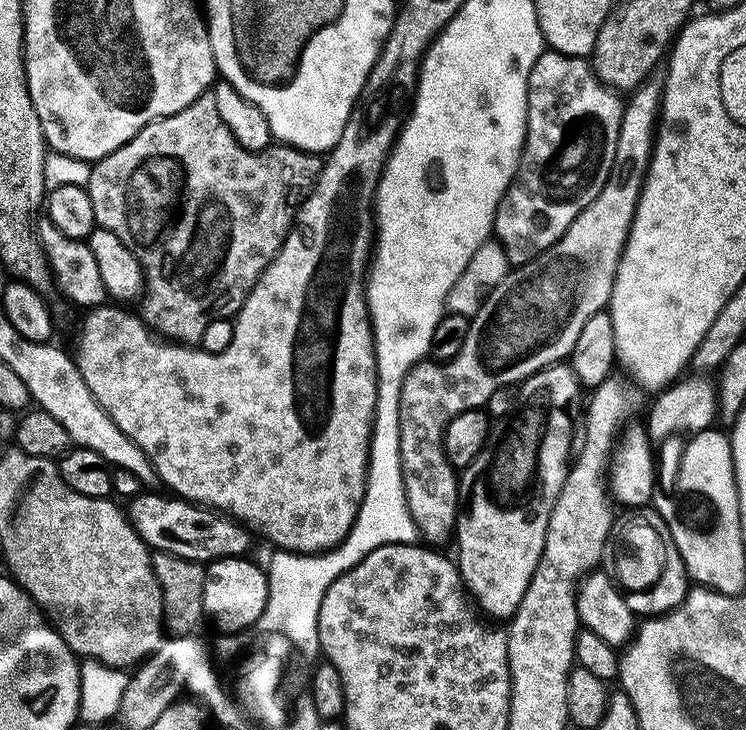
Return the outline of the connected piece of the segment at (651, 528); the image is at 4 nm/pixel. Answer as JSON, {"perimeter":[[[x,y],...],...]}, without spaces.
{"perimeter":[[[654,508],[629,509],[617,517],[608,540],[604,566],[638,618],[667,616],[685,601],[692,587],[688,567],[682,561],[669,527]]]}

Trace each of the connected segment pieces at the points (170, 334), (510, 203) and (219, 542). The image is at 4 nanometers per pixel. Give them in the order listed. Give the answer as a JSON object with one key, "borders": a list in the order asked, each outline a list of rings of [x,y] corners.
{"borders":[[[[209,94],[198,98],[194,106],[182,110],[182,114],[174,114],[170,118],[162,118],[142,130],[138,138],[126,142],[122,150],[110,154],[92,169],[92,177],[87,189],[90,194],[90,202],[94,202],[94,218],[97,225],[110,234],[118,234],[122,242],[138,258],[138,262],[144,271],[144,295],[138,315],[157,337],[168,342],[175,342],[181,346],[203,345],[206,326],[210,326],[213,318],[235,318],[239,316],[244,308],[244,303],[250,298],[250,294],[259,284],[262,274],[276,260],[280,253],[280,247],[284,245],[284,240],[292,231],[293,223],[296,219],[297,211],[301,204],[307,200],[312,193],[312,187],[320,179],[325,166],[325,161],[317,153],[303,152],[297,148],[287,146],[273,146],[265,152],[251,152],[246,150],[230,134],[230,126],[222,122],[222,114],[218,114],[218,102],[215,95]]],[[[551,50],[545,51],[544,55],[538,58],[538,62],[534,66],[534,74],[530,74],[530,90],[528,91],[528,137],[524,143],[524,153],[520,159],[520,169],[517,170],[514,182],[500,204],[494,229],[495,239],[504,248],[505,254],[507,254],[512,266],[529,264],[530,262],[534,262],[542,254],[546,254],[546,250],[553,248],[570,230],[570,226],[574,226],[574,222],[586,211],[590,206],[590,202],[594,202],[594,198],[598,198],[598,194],[602,194],[602,190],[614,170],[614,154],[618,154],[618,138],[622,134],[624,106],[625,101],[617,93],[613,92],[612,89],[607,88],[596,77],[595,72],[592,71],[592,65],[587,59],[579,60],[573,56],[567,56],[561,52]]],[[[172,494],[163,495],[140,496],[126,508],[126,515],[132,521],[134,530],[153,553],[174,554],[205,566],[213,564],[215,560],[235,560],[249,555],[254,536],[239,520],[198,504],[190,504]]]]}

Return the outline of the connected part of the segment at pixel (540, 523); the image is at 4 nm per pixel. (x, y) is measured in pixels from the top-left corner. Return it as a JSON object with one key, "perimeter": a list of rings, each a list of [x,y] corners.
{"perimeter":[[[567,363],[553,364],[551,368],[544,368],[538,374],[534,374],[519,385],[520,397],[512,408],[512,413],[504,421],[493,423],[492,433],[488,435],[486,446],[474,458],[474,462],[468,468],[463,469],[460,481],[460,515],[454,533],[455,543],[460,543],[460,560],[458,567],[460,576],[464,579],[464,586],[469,596],[478,605],[479,611],[489,621],[508,622],[516,615],[522,606],[522,598],[526,598],[526,590],[530,590],[530,582],[542,562],[542,554],[546,550],[546,534],[550,530],[550,514],[554,514],[554,506],[558,506],[558,494],[562,494],[562,486],[566,486],[566,478],[570,471],[570,465],[574,460],[574,448],[572,452],[572,435],[576,432],[576,419],[581,419],[582,409],[586,404],[586,389],[580,385],[574,370]]]}

